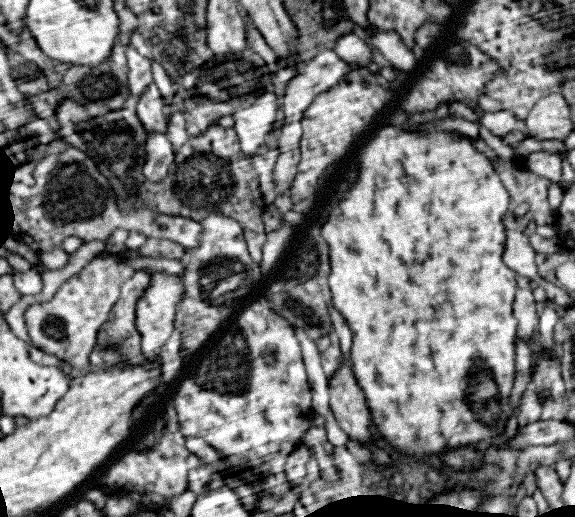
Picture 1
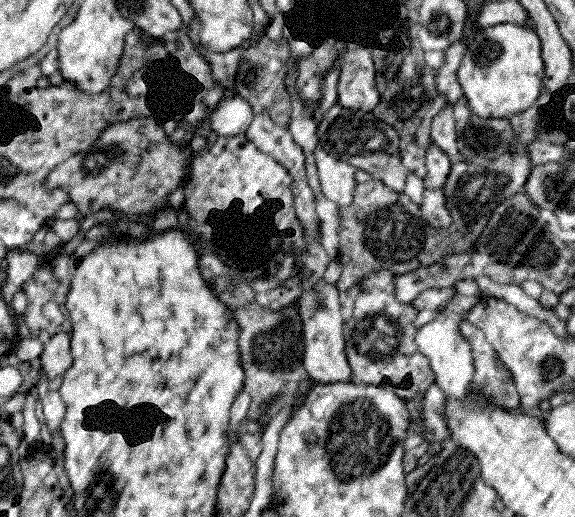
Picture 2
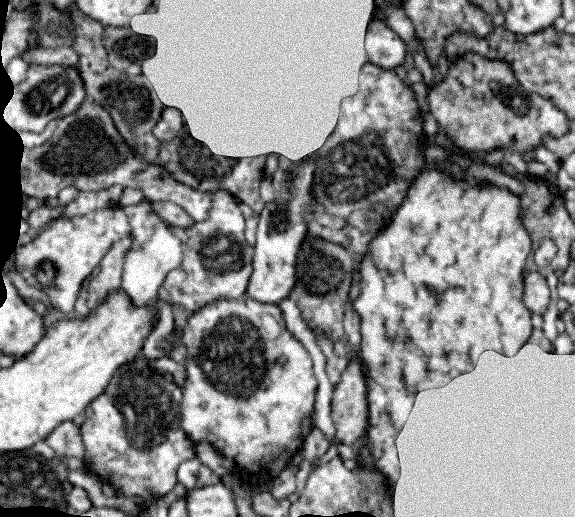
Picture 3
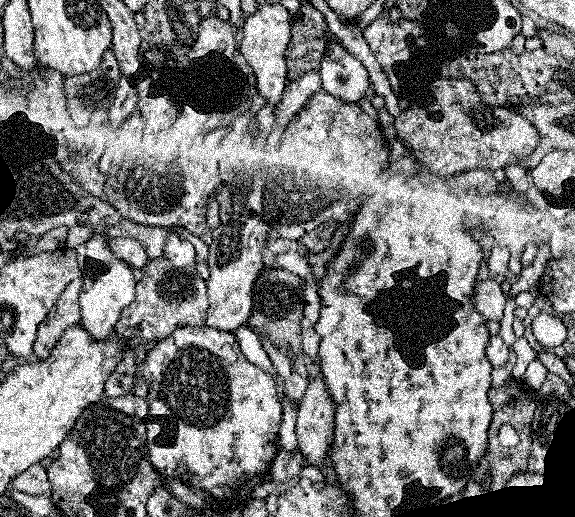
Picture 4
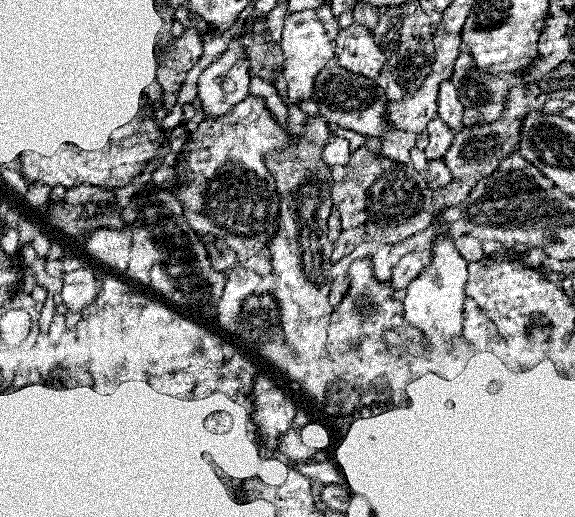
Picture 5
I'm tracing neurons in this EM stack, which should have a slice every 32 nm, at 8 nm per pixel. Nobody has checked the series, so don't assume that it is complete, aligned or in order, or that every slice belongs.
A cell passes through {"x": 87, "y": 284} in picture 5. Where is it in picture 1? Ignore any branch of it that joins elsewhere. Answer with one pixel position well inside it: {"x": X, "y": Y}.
{"x": 519, "y": 256}

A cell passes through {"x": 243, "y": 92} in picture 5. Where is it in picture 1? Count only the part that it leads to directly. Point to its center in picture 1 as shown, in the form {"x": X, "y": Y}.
{"x": 351, "y": 49}

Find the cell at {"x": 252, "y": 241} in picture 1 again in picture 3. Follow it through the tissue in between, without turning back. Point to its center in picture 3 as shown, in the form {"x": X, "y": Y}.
{"x": 250, "y": 218}

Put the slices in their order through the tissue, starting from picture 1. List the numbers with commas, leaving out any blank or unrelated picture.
1, 2, 3, 4, 5

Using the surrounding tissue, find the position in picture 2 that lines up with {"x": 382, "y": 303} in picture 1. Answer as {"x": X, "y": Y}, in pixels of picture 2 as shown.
{"x": 194, "y": 398}

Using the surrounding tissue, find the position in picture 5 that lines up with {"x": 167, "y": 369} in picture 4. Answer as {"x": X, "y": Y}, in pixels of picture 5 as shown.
{"x": 388, "y": 387}

